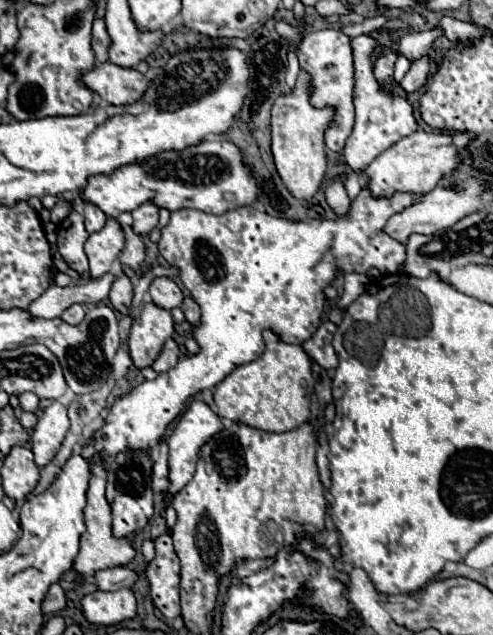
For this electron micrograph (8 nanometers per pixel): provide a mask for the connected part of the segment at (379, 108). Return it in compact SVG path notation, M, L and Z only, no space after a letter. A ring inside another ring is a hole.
M359 35L351 39L353 59L355 59L355 125L345 145L345 163L352 169L345 187L349 198L354 200L363 185L360 173L387 147L397 143L399 139L417 131L417 123L413 117L413 109L405 97L395 97L373 75L373 53L377 49L377 41L371 35Z

